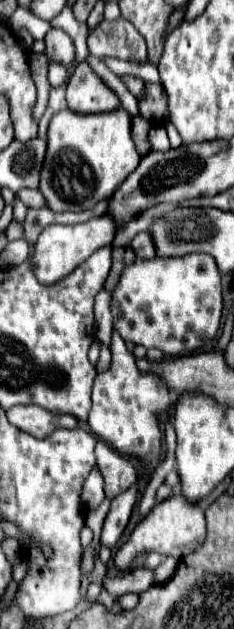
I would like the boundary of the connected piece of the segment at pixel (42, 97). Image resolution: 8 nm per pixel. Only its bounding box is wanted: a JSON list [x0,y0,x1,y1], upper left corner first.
[30,53,51,122]

